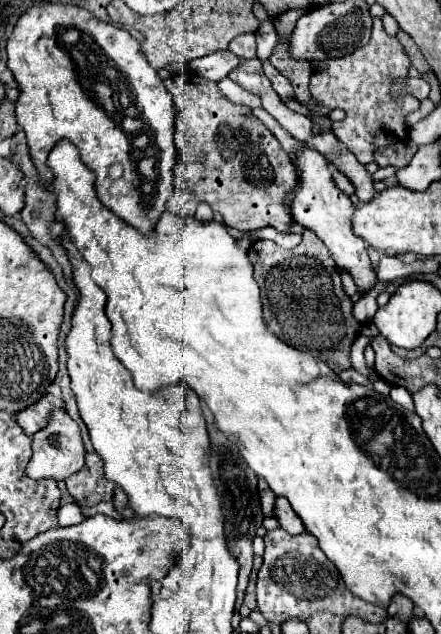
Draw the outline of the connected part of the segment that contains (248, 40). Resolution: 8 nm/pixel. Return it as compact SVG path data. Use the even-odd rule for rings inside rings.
M245 33L235 37L229 43L229 51L235 53L239 59L253 59L255 57L255 33Z

